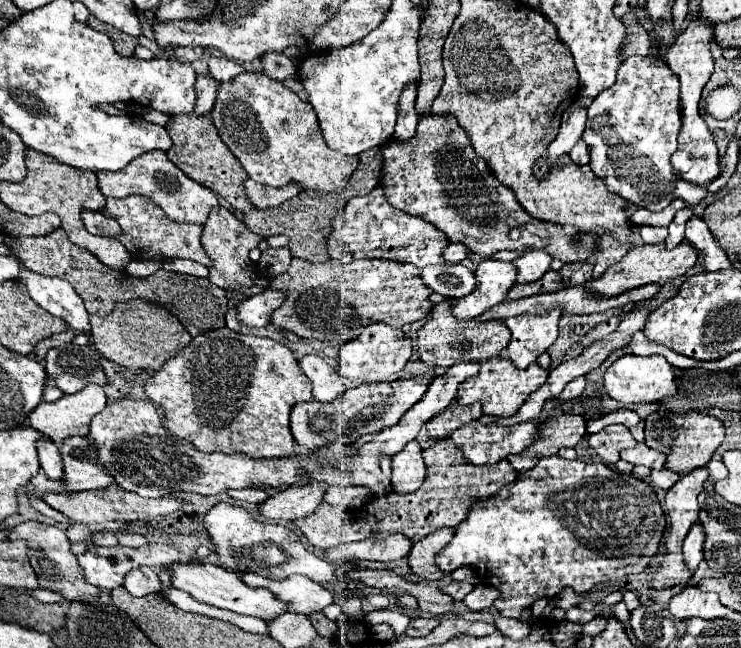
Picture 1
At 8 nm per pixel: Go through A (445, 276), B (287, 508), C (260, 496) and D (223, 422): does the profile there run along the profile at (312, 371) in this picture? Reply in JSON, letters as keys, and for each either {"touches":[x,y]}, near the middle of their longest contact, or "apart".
{"A":"apart","B":"apart","C":"apart","D":{"touches":[308,379]}}

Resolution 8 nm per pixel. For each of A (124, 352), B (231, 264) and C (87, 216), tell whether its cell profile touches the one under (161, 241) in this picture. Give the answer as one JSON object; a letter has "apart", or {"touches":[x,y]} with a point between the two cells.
{"A":"apart","B":{"touches":[205,250]},"C":{"touches":[115,220]}}

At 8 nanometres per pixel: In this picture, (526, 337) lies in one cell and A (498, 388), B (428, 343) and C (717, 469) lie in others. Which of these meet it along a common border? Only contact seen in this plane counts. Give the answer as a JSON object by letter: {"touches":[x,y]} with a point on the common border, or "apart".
{"A":{"touches":[517,366]},"B":{"touches":[508,331]},"C":"apart"}

